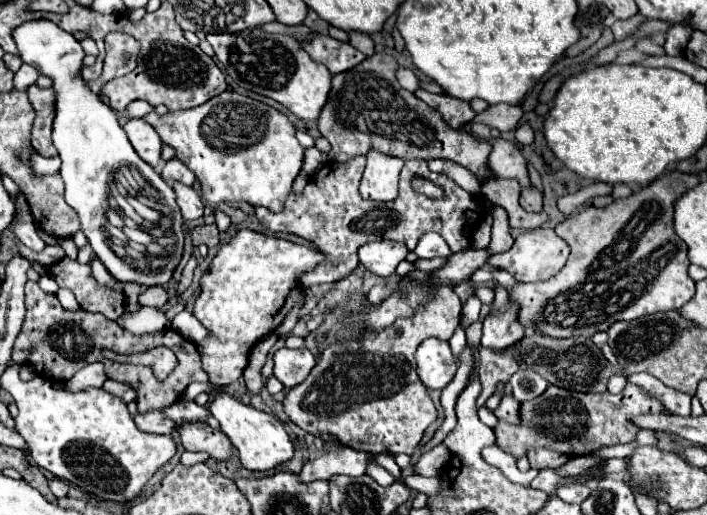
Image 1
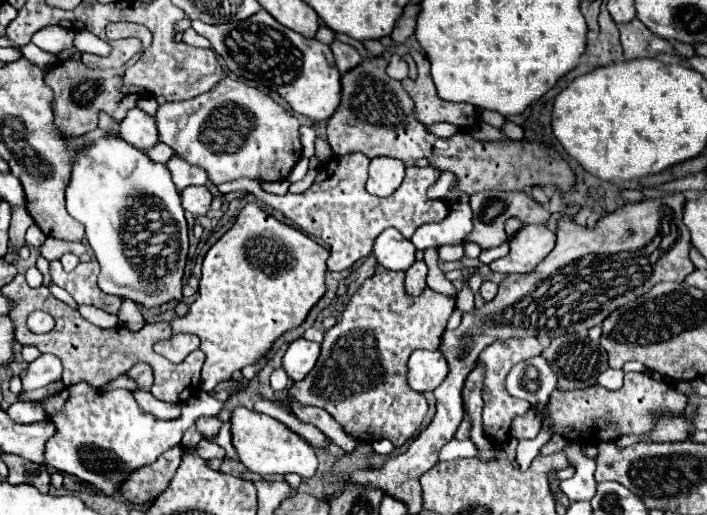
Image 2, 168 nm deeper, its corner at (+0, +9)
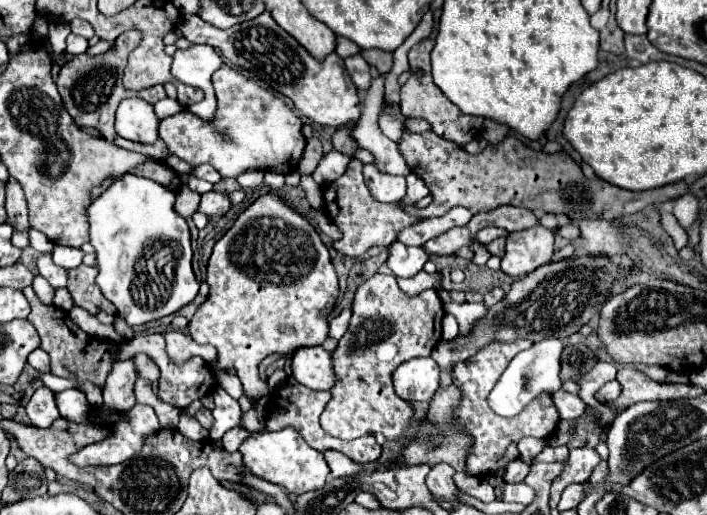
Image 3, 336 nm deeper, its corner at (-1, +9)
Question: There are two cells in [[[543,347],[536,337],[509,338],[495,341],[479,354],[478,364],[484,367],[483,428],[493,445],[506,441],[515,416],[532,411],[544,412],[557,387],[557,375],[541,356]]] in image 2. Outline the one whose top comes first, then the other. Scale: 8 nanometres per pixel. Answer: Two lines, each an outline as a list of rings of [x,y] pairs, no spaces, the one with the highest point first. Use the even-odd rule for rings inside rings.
[[[536,337],[509,338],[505,341],[495,341],[486,346],[479,354],[478,364],[484,367],[483,383],[483,428],[485,435],[491,438],[493,445],[506,441],[511,433],[511,422],[515,416],[532,412],[527,400],[511,397],[505,386],[506,377],[514,365],[520,361],[541,355],[543,347]]]
[[[541,355],[514,365],[506,377],[505,386],[511,397],[527,400],[532,411],[544,412],[557,387],[557,375]]]

